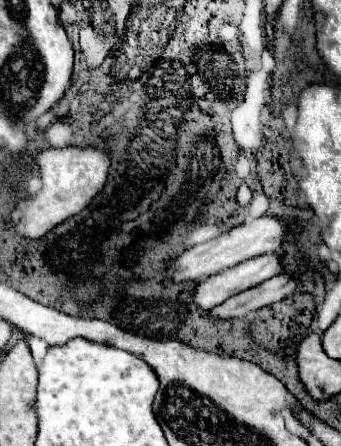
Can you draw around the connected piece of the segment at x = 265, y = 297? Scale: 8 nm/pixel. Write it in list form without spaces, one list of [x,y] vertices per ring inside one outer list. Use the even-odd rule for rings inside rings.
[[[285,273],[271,277],[269,281],[263,281],[261,285],[247,289],[235,297],[229,297],[229,301],[217,305],[211,313],[213,317],[223,317],[223,319],[233,319],[233,317],[247,317],[249,313],[273,305],[287,295],[291,295],[297,287],[297,281]]]

